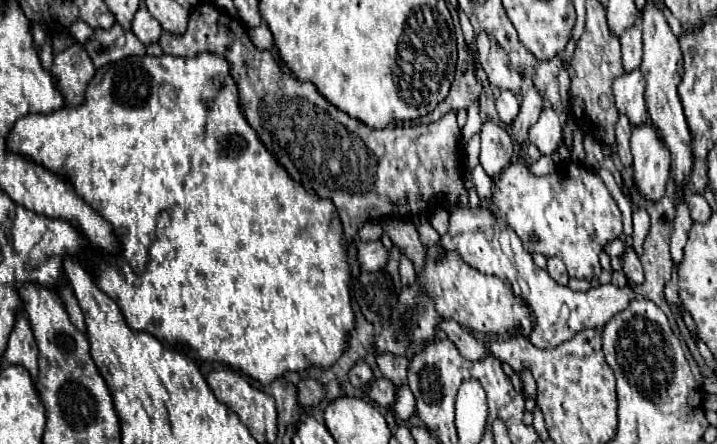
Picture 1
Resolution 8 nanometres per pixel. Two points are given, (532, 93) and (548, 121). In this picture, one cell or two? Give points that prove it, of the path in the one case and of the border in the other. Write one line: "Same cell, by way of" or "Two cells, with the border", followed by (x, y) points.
Two cells, with the border (526, 142), (529, 128), (533, 124), (535, 124), (535, 122), (537, 122), (546, 104)

